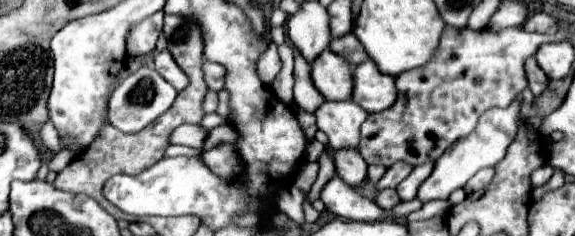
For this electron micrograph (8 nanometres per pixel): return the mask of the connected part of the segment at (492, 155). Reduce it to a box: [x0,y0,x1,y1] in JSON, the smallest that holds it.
[418,100,522,202]

